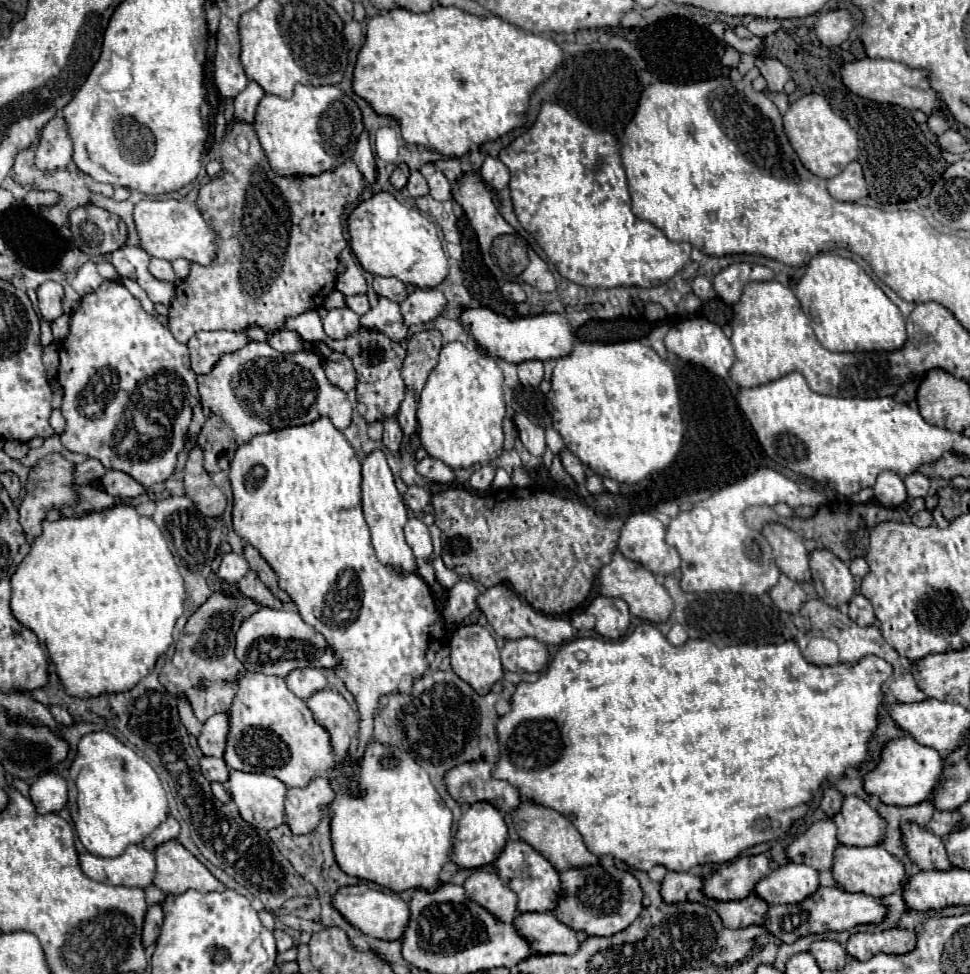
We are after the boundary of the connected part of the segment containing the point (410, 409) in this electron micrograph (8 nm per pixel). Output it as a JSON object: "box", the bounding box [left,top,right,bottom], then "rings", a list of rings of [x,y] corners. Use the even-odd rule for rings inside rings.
{"box":[397,391,417,435],"rings":[[[407,391],[403,403],[401,403],[401,409],[399,409],[399,415],[397,415],[397,421],[399,421],[399,427],[403,429],[403,435],[413,435],[415,433],[415,411],[417,411],[417,403],[411,395],[411,391]]]}

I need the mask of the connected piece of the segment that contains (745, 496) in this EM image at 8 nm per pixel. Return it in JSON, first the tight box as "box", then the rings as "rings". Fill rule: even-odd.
{"box":[657,467,825,595],"rings":[[[763,467],[743,481],[727,485],[727,489],[721,489],[693,509],[681,511],[673,519],[667,516],[657,518],[667,527],[665,543],[673,545],[681,555],[681,589],[699,593],[725,591],[763,595],[775,587],[781,571],[773,561],[771,545],[759,531],[749,529],[743,517],[743,511],[751,505],[775,503],[787,503],[789,507],[819,507],[825,503],[825,495],[817,491],[801,491],[793,479],[781,475],[775,469]]]}

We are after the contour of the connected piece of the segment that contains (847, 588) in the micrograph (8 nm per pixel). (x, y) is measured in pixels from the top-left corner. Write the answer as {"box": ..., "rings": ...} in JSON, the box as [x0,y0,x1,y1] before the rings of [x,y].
{"box":[809,549,855,607],"rings":[[[815,549],[809,555],[813,587],[817,595],[831,607],[845,605],[855,593],[855,581],[849,565],[835,557],[829,549]]]}

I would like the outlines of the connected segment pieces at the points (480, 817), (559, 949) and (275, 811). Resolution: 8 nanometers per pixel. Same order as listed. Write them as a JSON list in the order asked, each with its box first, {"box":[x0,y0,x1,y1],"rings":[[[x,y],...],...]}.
[{"box":[451,801,507,869],"rings":[[[481,801],[481,803],[475,803],[471,805],[461,821],[459,821],[459,829],[457,829],[457,835],[455,835],[455,845],[453,845],[453,855],[451,859],[455,863],[459,863],[461,867],[465,869],[475,869],[475,867],[483,867],[483,865],[489,865],[493,861],[497,861],[499,853],[503,851],[505,843],[507,843],[507,823],[501,815],[499,809],[495,809],[491,803],[487,801]]]},{"box":[513,913,581,955],"rings":[[[523,913],[513,921],[513,925],[521,935],[529,939],[531,947],[541,955],[575,955],[581,945],[577,933],[561,923],[555,913]]]},{"box":[225,771,287,831],"rings":[[[231,771],[225,787],[247,823],[255,823],[255,827],[267,831],[285,823],[283,801],[287,787],[277,777]]]}]

